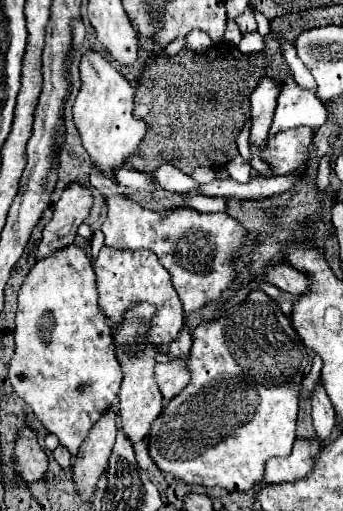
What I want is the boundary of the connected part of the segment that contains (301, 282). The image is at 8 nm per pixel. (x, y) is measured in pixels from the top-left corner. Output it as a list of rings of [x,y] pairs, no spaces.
[[[267,265],[263,271],[263,281],[275,285],[281,291],[287,291],[291,295],[303,295],[309,289],[309,281],[303,273],[289,265]]]

